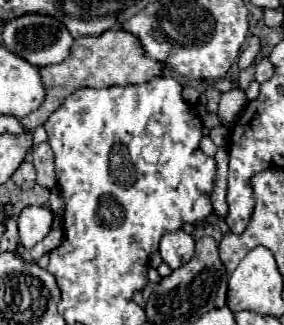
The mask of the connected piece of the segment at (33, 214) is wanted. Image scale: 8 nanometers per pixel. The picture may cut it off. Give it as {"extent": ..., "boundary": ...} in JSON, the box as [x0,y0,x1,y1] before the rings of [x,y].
{"extent":[18,206,52,248],"boundary":[[[28,206],[18,216],[18,234],[20,242],[26,248],[32,248],[40,242],[52,226],[52,212],[46,206]]]}

